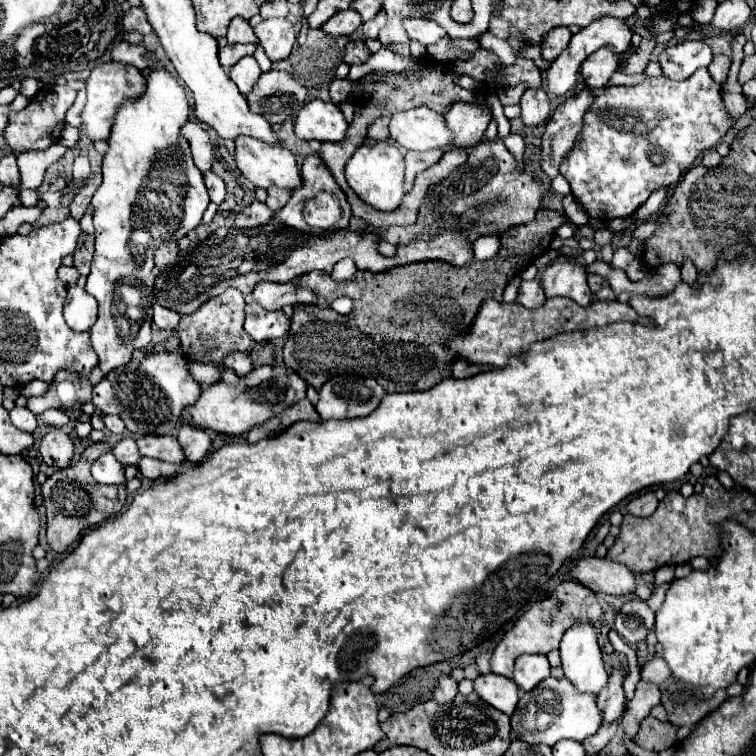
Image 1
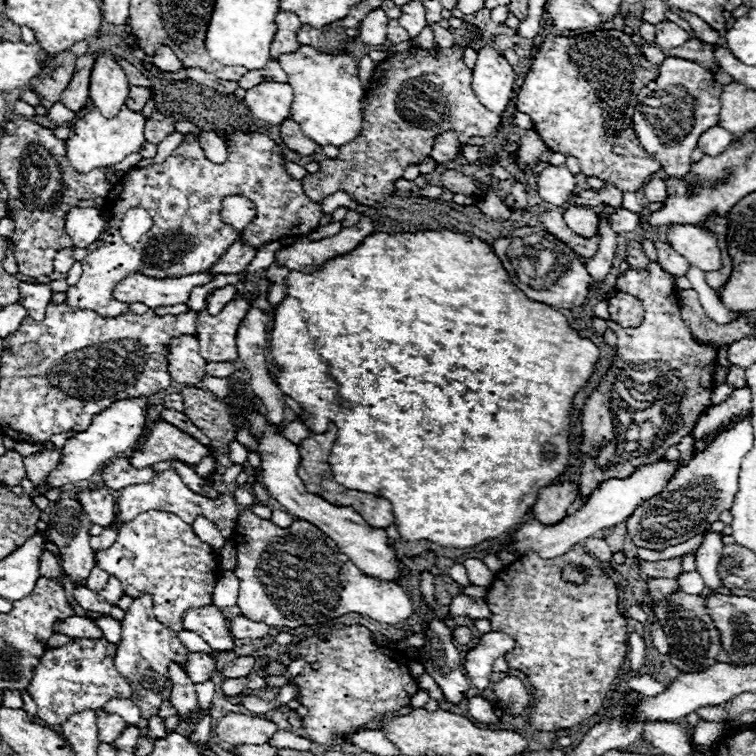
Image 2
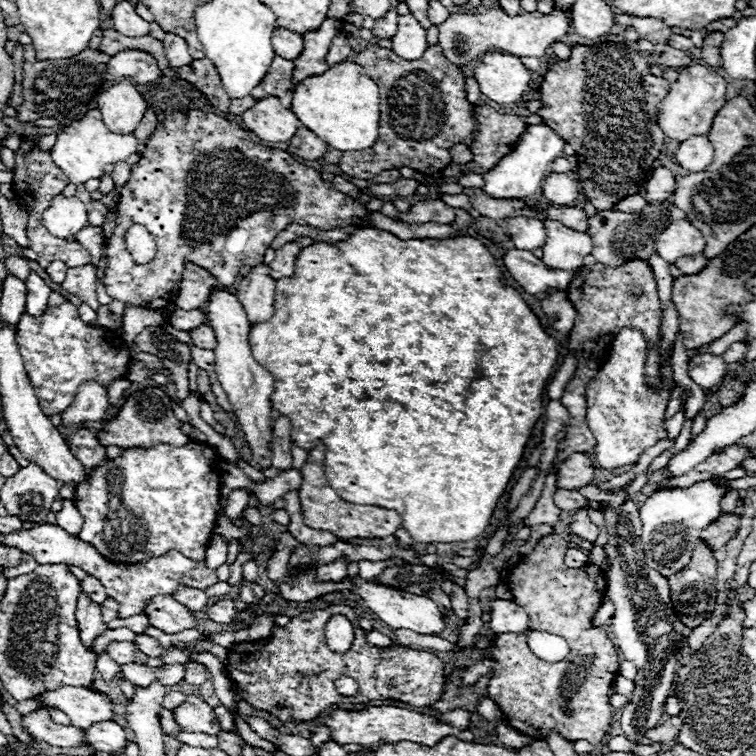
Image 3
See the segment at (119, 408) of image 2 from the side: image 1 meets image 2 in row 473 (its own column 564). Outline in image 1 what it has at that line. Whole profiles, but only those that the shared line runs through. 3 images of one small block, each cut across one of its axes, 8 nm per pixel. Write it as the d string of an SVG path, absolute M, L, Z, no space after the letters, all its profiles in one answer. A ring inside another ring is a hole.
M608 16L608 18L600 18L600 20L592 22L590 26L582 28L578 34L572 36L568 48L552 62L552 66L546 70L546 80L548 80L548 86L546 86L546 88L548 88L548 94L552 94L552 96L566 96L568 92L572 92L574 86L576 86L576 82L578 82L578 70L580 70L582 62L584 62L592 52L596 52L596 50L602 48L602 46L612 44L612 46L616 48L616 52L622 54L622 52L630 46L630 38L632 38L632 32L630 32L628 26L624 24L624 20L610 18L610 16Z

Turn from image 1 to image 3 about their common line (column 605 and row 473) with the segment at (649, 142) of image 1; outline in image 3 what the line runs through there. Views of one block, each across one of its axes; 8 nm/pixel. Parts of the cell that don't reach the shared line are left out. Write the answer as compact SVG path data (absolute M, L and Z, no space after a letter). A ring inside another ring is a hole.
M190 442L180 448L170 444L156 444L148 450L122 450L120 458L90 470L88 482L76 488L74 504L84 518L80 538L94 544L102 556L112 558L114 562L134 564L144 558L164 556L168 550L180 550L190 560L204 560L204 552L218 516L222 476L220 464L222 460L218 458L216 450L198 442Z

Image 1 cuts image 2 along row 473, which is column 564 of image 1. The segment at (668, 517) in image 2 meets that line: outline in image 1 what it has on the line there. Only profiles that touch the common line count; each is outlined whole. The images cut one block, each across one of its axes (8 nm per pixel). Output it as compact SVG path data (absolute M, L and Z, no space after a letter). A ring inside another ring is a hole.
M546 678L542 684L538 684L534 690L524 692L514 714L512 714L512 730L516 732L516 738L522 742L528 742L530 746L548 744L554 746L560 740L574 740L582 742L584 738L598 732L602 722L602 714L596 706L594 694L580 694L570 680L562 678Z

